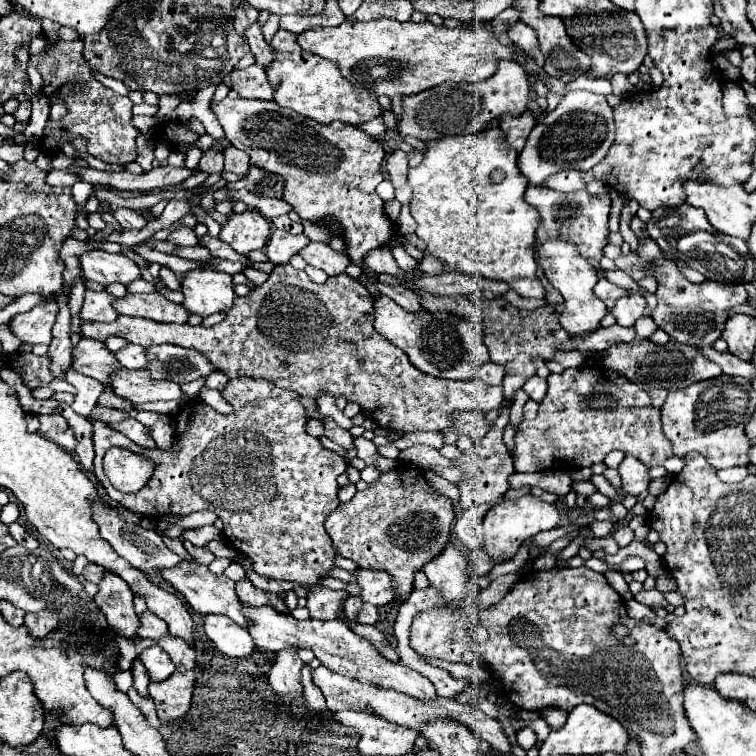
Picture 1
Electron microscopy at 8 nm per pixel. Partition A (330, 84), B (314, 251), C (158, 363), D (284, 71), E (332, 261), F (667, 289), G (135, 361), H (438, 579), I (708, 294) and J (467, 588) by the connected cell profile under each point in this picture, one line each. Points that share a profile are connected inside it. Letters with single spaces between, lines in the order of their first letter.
A D
B E
C
F I
G
H J

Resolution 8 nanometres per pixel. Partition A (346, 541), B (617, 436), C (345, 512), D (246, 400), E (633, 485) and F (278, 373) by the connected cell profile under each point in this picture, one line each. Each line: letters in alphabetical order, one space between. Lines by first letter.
A C
B
D
E
F

